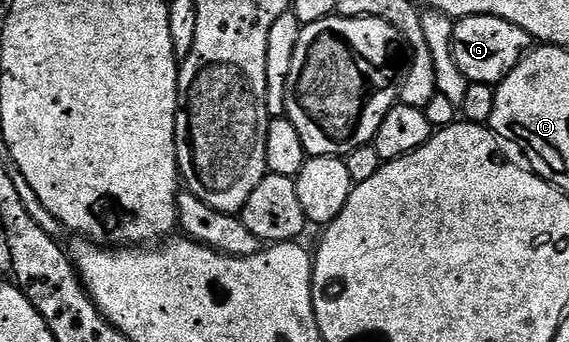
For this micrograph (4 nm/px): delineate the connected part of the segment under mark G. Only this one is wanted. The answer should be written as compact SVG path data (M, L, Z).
M463 17L453 26L455 67L459 67L459 71L471 83L496 86L518 65L530 48L530 38L519 27L498 17Z

